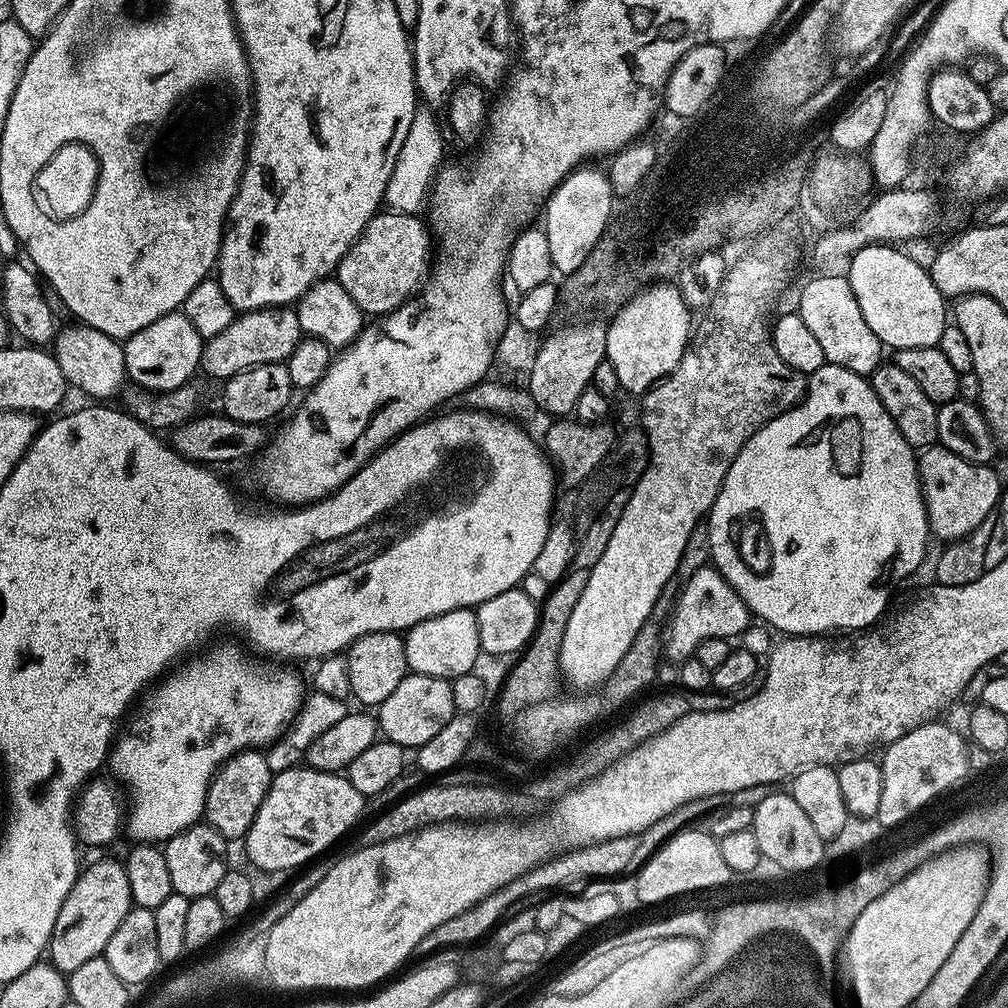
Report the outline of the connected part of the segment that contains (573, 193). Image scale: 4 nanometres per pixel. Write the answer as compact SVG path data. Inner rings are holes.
M580 166L569 173L546 200L548 209L544 212L542 227L551 244L553 269L560 274L578 270L578 266L586 262L590 250L594 250L598 238L602 238L610 227L611 220L608 219L612 216L614 200L612 183L603 171L586 167Z

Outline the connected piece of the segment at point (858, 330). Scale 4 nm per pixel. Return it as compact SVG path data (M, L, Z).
M847 275L814 277L800 292L798 311L802 322L806 322L814 339L821 344L827 363L837 364L865 378L871 377L880 367L880 339L878 334L874 334L874 330L870 330L866 317L862 314L862 306L858 306L858 298L854 298L854 290Z

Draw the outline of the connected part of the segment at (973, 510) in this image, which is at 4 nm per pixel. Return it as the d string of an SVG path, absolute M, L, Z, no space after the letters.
M939 446L923 449L918 456L920 484L928 507L928 524L933 537L943 542L968 536L984 519L995 513L1002 495L995 467L971 464L958 454Z

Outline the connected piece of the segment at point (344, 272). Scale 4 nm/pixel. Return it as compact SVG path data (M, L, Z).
M381 211L373 216L364 228L364 233L340 260L334 273L335 279L340 281L346 294L354 298L361 312L373 312L376 318L383 317L395 308L401 308L409 303L425 283L430 272L430 261L433 259L432 240L428 237L420 218L416 214Z

